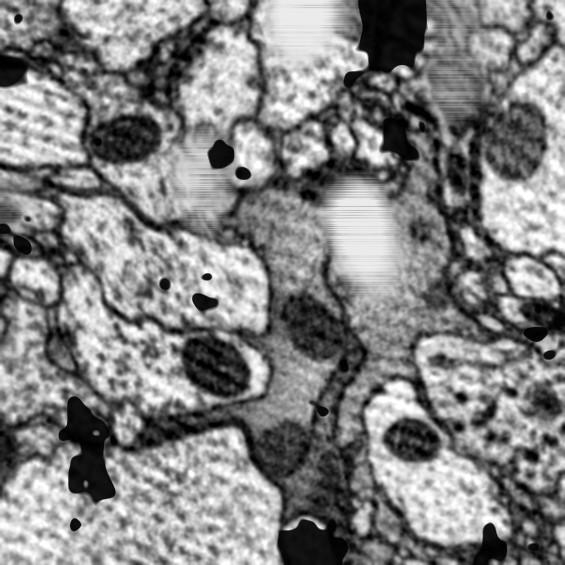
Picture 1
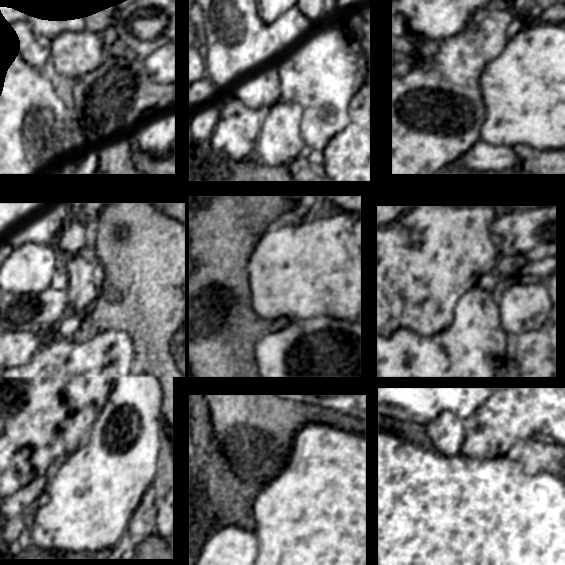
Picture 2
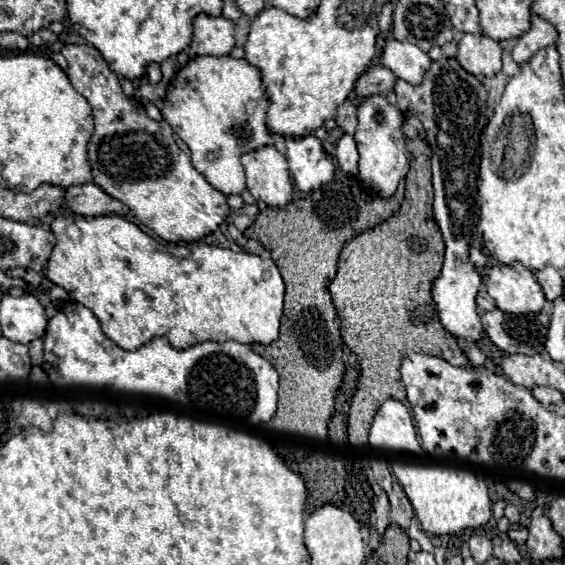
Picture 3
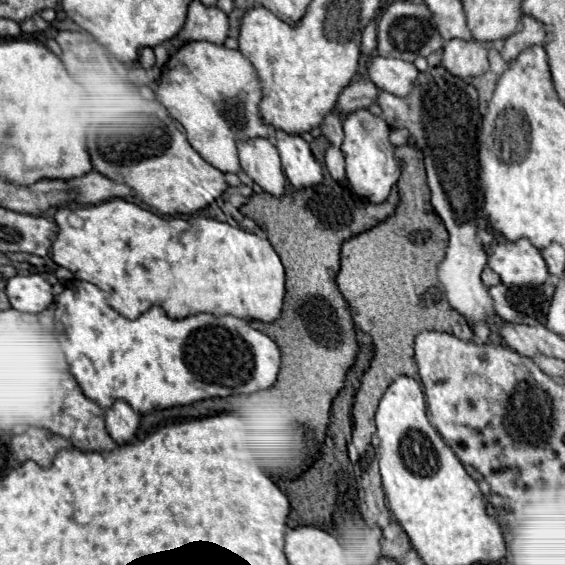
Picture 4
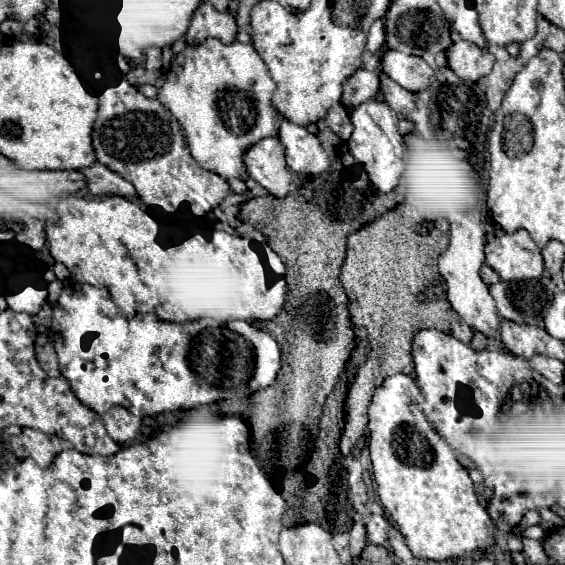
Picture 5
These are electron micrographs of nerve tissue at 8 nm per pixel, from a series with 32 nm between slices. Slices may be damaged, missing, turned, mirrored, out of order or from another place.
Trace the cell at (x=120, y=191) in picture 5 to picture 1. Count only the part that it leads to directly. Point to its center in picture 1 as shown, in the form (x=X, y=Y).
(x=86, y=179)

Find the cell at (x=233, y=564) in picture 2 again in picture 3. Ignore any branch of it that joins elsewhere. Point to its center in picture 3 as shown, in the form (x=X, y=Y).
(x=339, y=555)

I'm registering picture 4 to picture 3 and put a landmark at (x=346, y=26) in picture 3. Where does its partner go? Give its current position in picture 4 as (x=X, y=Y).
(x=329, y=41)

